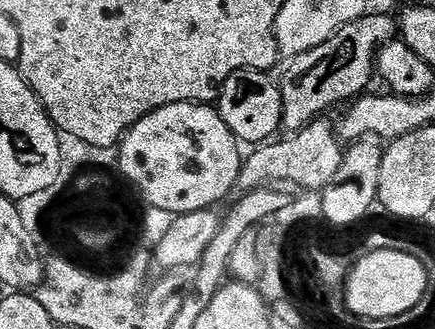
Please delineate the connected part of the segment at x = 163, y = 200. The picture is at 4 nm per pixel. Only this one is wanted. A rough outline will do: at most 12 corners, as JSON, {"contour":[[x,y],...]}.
{"contour":[[218,108],[145,115],[117,169],[168,215],[218,206],[244,163]]}

